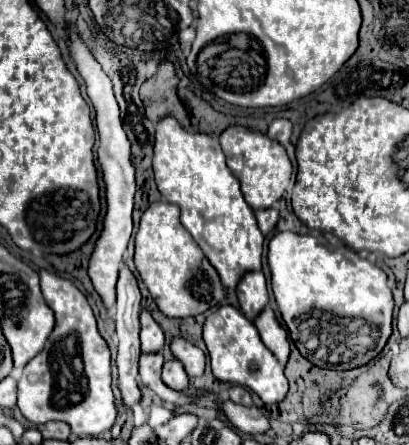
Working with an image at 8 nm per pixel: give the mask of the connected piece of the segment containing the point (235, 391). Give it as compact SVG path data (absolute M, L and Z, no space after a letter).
M231 385L229 387L229 399L233 403L241 403L241 405L251 405L253 403L251 397L249 397L249 393L247 393L247 389L241 387L241 385Z

